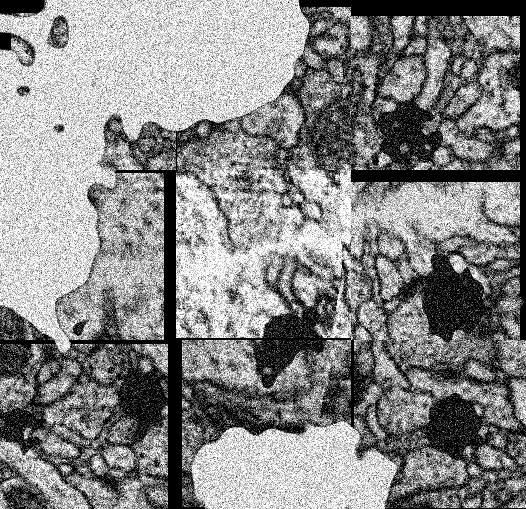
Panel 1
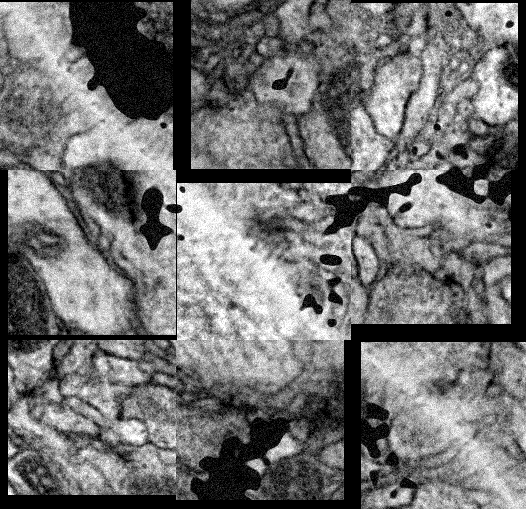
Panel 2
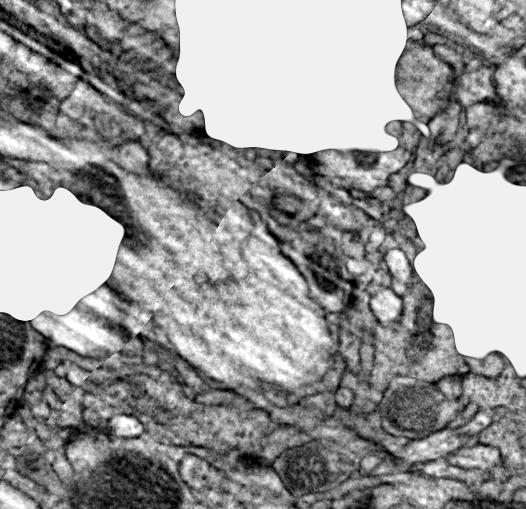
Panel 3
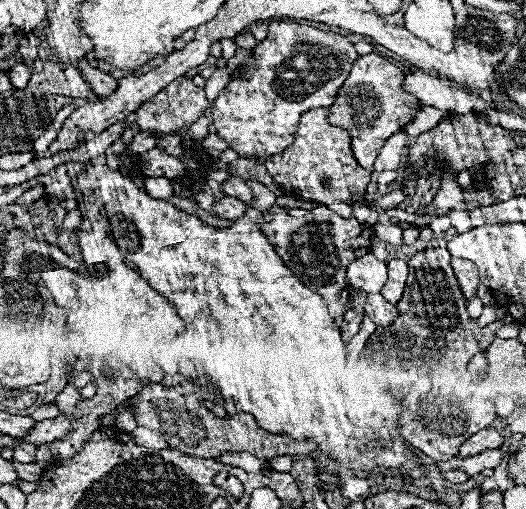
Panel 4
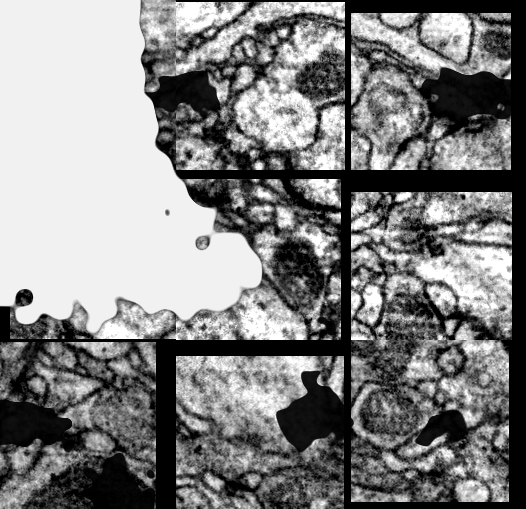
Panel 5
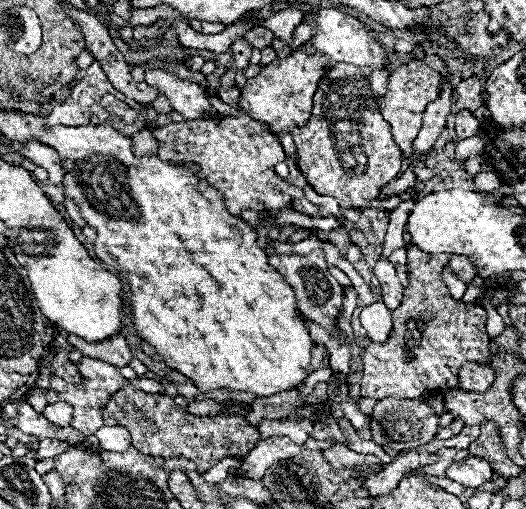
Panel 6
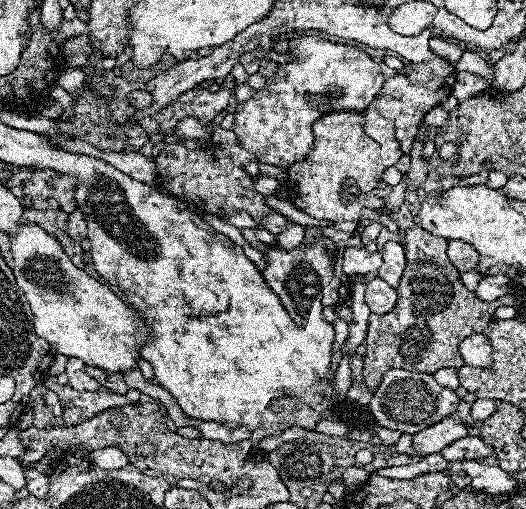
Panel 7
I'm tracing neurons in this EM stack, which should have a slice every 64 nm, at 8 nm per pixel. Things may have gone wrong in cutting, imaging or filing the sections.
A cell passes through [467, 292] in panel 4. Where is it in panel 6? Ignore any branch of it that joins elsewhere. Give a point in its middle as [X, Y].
[464, 269]

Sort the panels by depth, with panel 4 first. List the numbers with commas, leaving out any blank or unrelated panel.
4, 5, 7, 3, 6, 2, 1

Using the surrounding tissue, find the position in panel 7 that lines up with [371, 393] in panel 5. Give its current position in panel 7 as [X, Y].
[394, 382]

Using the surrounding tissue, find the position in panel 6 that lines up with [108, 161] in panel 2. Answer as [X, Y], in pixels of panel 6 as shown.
[101, 153]

